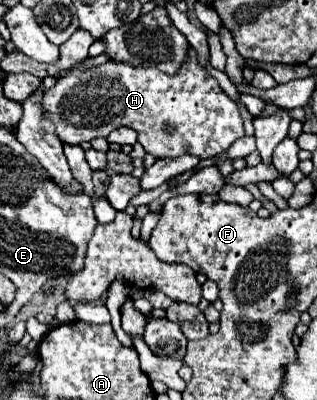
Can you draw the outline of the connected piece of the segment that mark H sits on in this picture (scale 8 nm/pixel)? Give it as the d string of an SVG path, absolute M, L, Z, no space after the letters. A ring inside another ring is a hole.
M193 47L175 77L159 73L159 69L139 69L115 61L105 65L79 65L61 77L53 89L43 93L43 111L55 121L57 135L63 143L79 145L107 137L113 129L129 127L137 131L137 141L145 153L157 159L179 157L181 153L191 153L201 159L217 157L245 135L237 103L201 67ZM165 125L171 125L173 133L165 133Z

